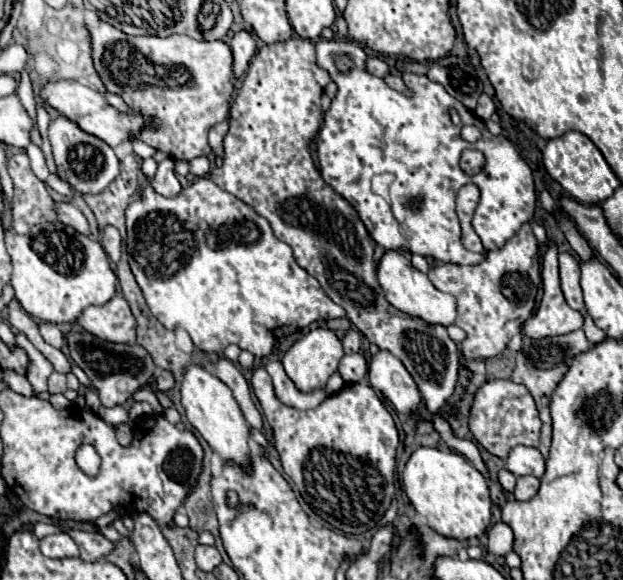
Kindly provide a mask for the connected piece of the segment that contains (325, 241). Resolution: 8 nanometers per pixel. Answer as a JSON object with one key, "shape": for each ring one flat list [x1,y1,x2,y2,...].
{"shape":[[288,38,286,42,274,42,262,46,254,58,250,60,250,68,240,84,240,90,234,96,230,106,230,128,224,136,224,166,210,170,210,180,222,190,238,196,246,204,250,204,260,216,264,216,274,234,288,242,294,250,296,262,314,276,324,292,346,310,350,322,380,350,392,352,402,360,406,370,412,374,426,408,432,414,438,414,440,408,454,394,458,382,460,354,454,340,448,336,444,326,432,326,420,318,412,318,408,314,398,312,390,306,382,294,378,284,378,256,376,242,364,228,358,212,346,202,340,194,336,194,320,176,310,156,310,142,318,134,324,112,322,112,322,86,330,82,326,70,316,64,314,44,306,38]]}

